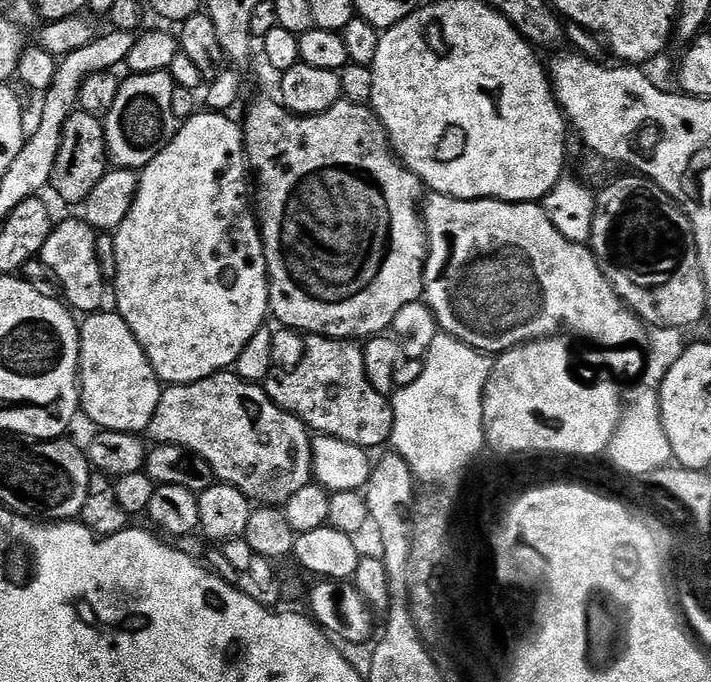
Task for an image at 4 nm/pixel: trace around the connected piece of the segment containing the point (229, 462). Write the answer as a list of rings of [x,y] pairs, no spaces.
[[[232,370],[215,372],[210,378],[202,378],[193,384],[165,387],[146,436],[156,444],[182,446],[198,454],[211,466],[219,483],[242,490],[244,496],[260,506],[283,506],[302,490],[302,486],[314,480],[309,429],[294,414],[278,407],[259,383],[243,380]]]

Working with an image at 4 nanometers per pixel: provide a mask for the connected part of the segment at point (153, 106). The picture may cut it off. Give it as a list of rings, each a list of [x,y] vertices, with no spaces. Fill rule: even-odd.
[[[137,72],[127,78],[119,81],[113,104],[103,113],[104,141],[116,168],[143,170],[176,134],[178,121],[172,107],[177,86],[168,72]]]

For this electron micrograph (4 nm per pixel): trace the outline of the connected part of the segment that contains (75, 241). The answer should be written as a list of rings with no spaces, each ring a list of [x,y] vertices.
[[[83,218],[64,220],[61,224],[59,221],[53,227],[50,238],[46,238],[46,246],[39,254],[39,259],[43,260],[45,266],[52,271],[62,296],[64,292],[63,299],[66,301],[67,307],[80,314],[91,314],[101,311],[105,307],[104,283],[106,283],[106,277],[98,262],[97,235],[97,229],[90,227]]]

